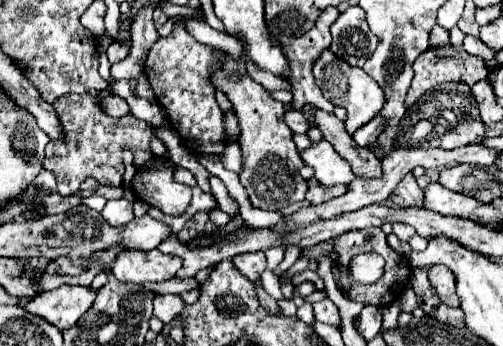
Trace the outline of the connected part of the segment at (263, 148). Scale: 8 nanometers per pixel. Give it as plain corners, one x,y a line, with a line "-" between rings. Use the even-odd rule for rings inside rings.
226,55
224,61
224,69
212,75
212,83
216,89
222,89
228,95
240,123
238,143
242,149
242,171
238,175
248,191
252,207
278,211
286,207
286,203
304,201
308,183
298,175
298,169
304,165
304,161
300,159
298,149
292,141
292,131
284,121
284,105
280,101
274,101
262,85
246,75
244,59
234,61
230,55
-
230,73
240,73
240,81
230,79

